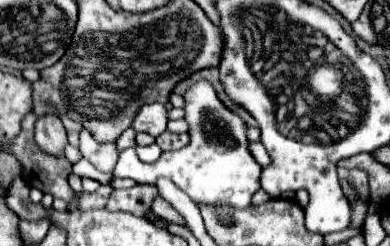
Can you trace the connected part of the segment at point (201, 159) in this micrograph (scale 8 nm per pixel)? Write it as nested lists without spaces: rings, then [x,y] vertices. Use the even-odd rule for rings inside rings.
[[[208,79],[196,81],[184,95],[184,113],[188,123],[190,143],[178,151],[164,151],[156,163],[142,163],[134,148],[128,148],[119,154],[114,169],[116,177],[130,177],[138,183],[156,183],[156,179],[166,177],[176,183],[194,203],[198,205],[230,205],[230,207],[248,207],[252,195],[260,189],[260,171],[262,167],[256,163],[248,149],[246,123],[232,113],[216,95],[212,83]],[[204,113],[214,113],[216,121],[224,121],[224,133],[230,135],[234,143],[226,145],[224,141],[212,143],[204,131]]]

